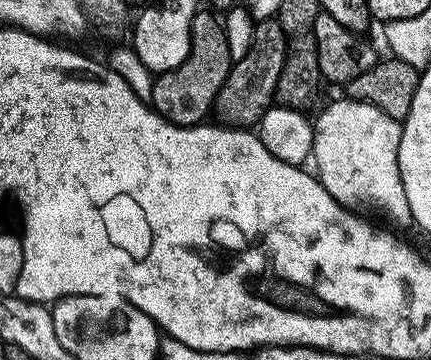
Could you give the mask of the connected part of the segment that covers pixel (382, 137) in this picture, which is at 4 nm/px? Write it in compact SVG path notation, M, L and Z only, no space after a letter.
M341 97L335 103L330 103L314 124L314 150L312 152L313 170L316 178L336 197L336 201L343 207L362 209L358 207L375 207L382 215L387 215L394 223L407 223L412 220L412 209L408 209L408 193L404 193L404 181L400 181L400 137L402 125L399 120L388 117L376 105L368 105L364 101L353 97Z

